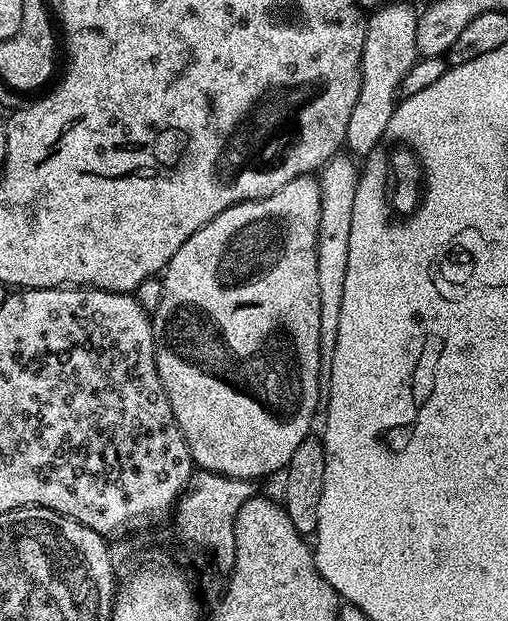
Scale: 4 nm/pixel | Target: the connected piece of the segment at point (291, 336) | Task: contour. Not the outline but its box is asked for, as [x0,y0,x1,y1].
[151,175,323,481]

